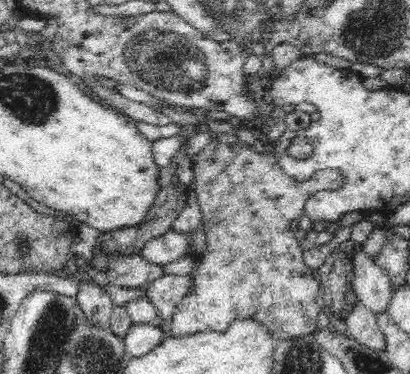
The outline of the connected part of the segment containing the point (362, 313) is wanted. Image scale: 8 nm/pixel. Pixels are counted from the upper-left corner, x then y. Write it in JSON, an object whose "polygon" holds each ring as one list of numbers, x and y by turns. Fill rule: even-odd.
{"polygon":[[356,302,354,312,348,316,348,332,364,347,374,351,382,351,386,348,384,334,377,326,377,318,361,302]]}

